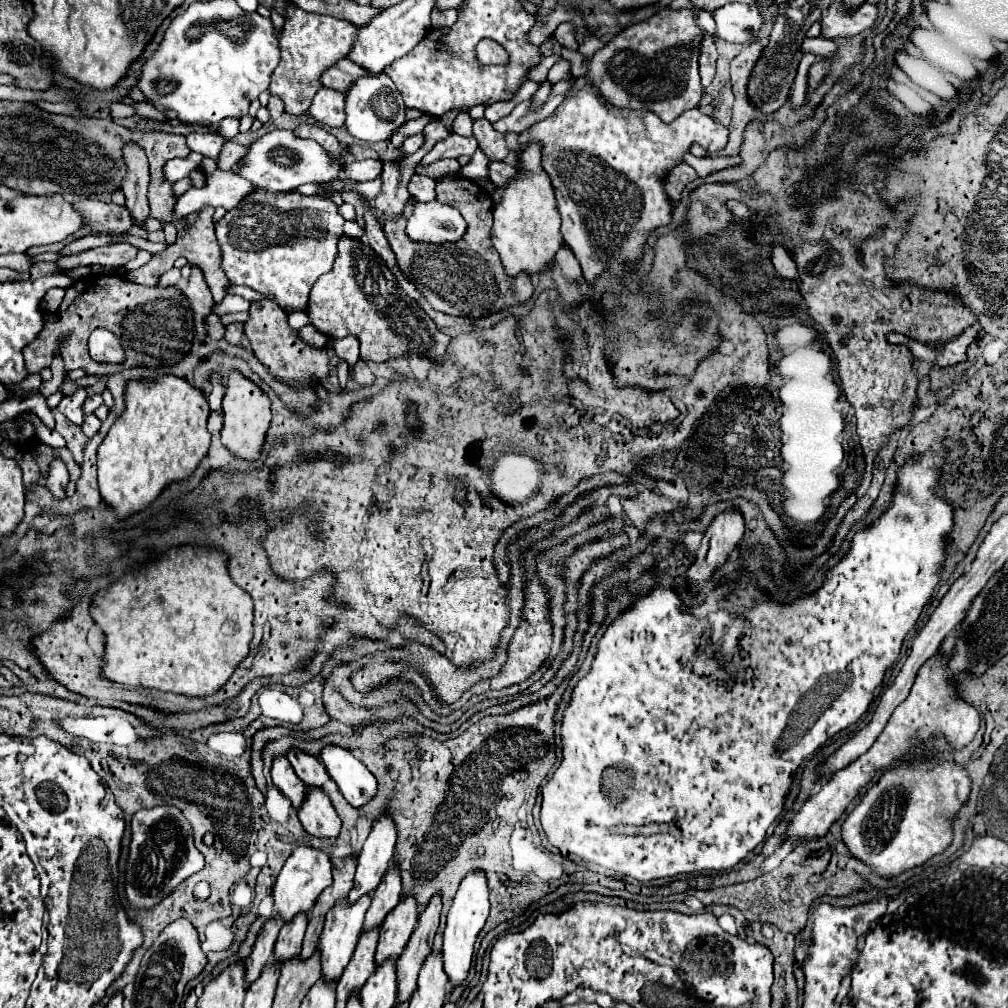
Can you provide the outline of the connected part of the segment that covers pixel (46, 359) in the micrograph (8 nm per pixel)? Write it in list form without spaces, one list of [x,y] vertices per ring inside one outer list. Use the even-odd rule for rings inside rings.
[[[87,276],[87,280],[77,280],[65,290],[65,298],[59,306],[59,318],[55,322],[47,322],[45,330],[37,340],[25,346],[23,354],[29,372],[41,372],[51,364],[55,350],[61,350],[65,370],[83,368],[87,370],[87,376],[111,376],[135,366],[161,368],[179,364],[189,354],[193,338],[193,310],[187,296],[177,286],[149,288],[131,284],[123,276]],[[95,328],[119,332],[127,356],[123,364],[95,364],[91,360],[87,338]],[[61,338],[65,338],[63,346],[59,346]]]

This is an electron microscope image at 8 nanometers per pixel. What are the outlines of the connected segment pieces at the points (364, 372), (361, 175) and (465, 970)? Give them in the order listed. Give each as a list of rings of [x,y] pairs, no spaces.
[[[359,360],[359,362],[355,364],[355,372],[351,374],[351,378],[353,378],[359,386],[371,386],[371,384],[375,382],[373,372],[369,370],[369,366],[367,366],[363,360]]]
[[[355,160],[349,162],[345,168],[345,176],[355,182],[365,182],[365,180],[375,180],[381,176],[381,160]]]
[[[471,872],[467,874],[467,878],[461,882],[453,904],[449,908],[447,914],[447,926],[443,932],[443,970],[449,978],[449,984],[453,988],[457,988],[459,984],[465,982],[467,974],[469,974],[469,966],[471,966],[471,956],[473,956],[473,944],[477,934],[481,932],[481,928],[485,926],[489,914],[489,892],[487,892],[487,880],[483,876],[483,872]]]

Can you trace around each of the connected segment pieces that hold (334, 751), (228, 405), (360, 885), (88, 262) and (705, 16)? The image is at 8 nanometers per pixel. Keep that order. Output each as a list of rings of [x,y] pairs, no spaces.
[[[327,746],[321,752],[321,760],[329,776],[335,780],[341,794],[353,808],[361,808],[375,796],[375,776],[349,750],[339,746]]]
[[[233,372],[229,378],[229,386],[223,396],[223,430],[221,430],[221,444],[243,460],[257,460],[261,456],[265,436],[271,424],[271,410],[269,410],[269,398],[245,376],[239,372]]]
[[[379,816],[379,820],[373,824],[373,830],[363,844],[361,854],[357,856],[357,872],[355,872],[355,884],[347,896],[349,904],[355,904],[361,896],[371,894],[383,874],[389,868],[389,862],[393,858],[393,846],[397,840],[395,824],[387,816]]]
[[[117,244],[117,246],[107,246],[107,248],[93,248],[85,250],[77,256],[65,256],[57,260],[57,268],[79,268],[79,266],[125,266],[129,260],[135,258],[139,250],[131,244]]]
[[[699,10],[697,14],[699,14],[699,16],[697,16],[699,26],[701,26],[705,32],[711,32],[713,38],[717,38],[717,36],[715,36],[715,20],[713,20],[713,16],[711,16],[709,12],[705,12],[705,10]]]

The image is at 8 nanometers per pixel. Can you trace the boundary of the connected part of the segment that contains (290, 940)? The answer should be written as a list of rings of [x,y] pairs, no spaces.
[[[295,916],[289,924],[285,924],[281,928],[279,938],[275,942],[275,950],[273,950],[275,964],[283,964],[283,962],[299,956],[305,928],[307,928],[307,916]]]

